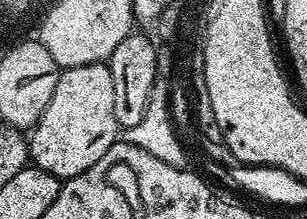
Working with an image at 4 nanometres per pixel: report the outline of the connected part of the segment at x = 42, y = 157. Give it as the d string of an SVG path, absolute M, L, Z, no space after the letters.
M107 61L61 69L46 112L42 112L30 130L28 153L31 165L50 172L50 176L67 180L86 172L90 164L98 164L117 140L114 76L110 76Z

